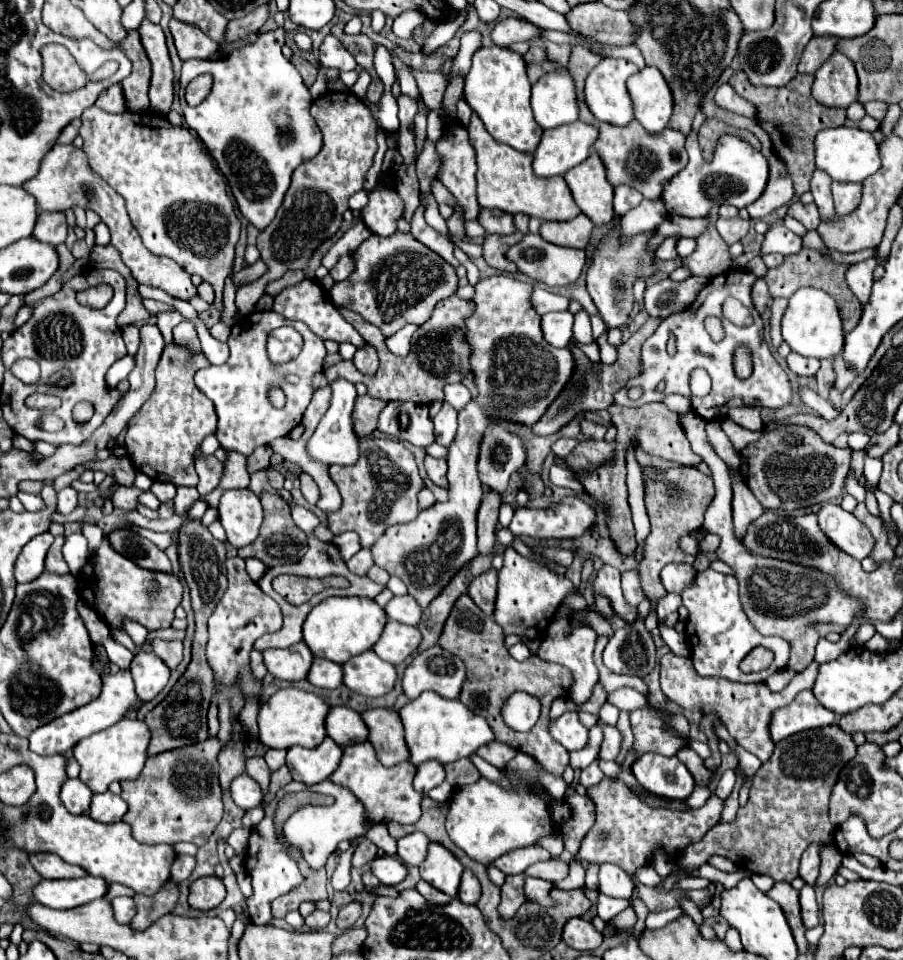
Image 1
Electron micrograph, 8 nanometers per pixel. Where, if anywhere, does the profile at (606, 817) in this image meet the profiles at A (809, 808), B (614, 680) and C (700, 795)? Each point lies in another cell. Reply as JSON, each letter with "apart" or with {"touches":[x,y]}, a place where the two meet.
{"A":{"touches":[697,841]},"B":"apart","C":{"touches":[704,804]}}

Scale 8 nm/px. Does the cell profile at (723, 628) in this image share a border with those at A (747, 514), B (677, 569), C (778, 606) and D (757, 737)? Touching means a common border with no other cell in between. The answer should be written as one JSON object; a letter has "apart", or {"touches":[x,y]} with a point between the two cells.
{"A":"apart","B":{"touches":[688,586]},"C":{"touches":[756,626]},"D":{"touches":[720,676]}}

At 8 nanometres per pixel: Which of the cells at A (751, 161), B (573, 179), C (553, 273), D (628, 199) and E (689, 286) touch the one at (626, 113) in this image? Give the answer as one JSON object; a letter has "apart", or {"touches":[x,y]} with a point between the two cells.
{"A":"apart","B":"apart","C":"apart","D":"apart","E":"apart"}

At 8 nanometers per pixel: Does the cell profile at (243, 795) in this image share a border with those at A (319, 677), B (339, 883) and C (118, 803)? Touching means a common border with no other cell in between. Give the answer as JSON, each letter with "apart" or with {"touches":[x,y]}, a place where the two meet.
{"A":"apart","B":"apart","C":"apart"}

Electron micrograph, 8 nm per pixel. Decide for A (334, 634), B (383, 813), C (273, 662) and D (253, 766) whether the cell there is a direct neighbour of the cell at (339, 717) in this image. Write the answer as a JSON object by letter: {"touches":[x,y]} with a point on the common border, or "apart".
{"A":"apart","B":{"touches":[355,743]},"C":"apart","D":"apart"}

